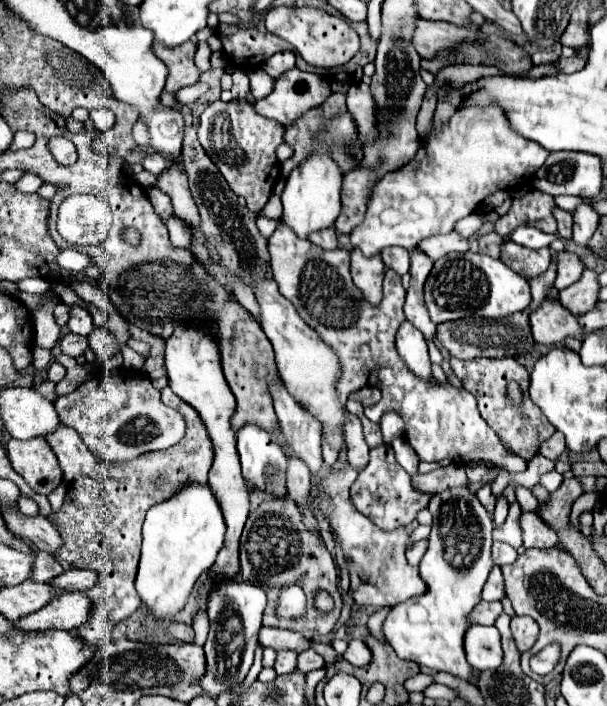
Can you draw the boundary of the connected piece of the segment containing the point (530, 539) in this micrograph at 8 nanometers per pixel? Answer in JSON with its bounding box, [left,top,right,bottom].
[520,512,558,548]

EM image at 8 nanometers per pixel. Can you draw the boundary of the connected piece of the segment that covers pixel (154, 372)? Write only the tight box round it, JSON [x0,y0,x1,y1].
[143,355,166,380]

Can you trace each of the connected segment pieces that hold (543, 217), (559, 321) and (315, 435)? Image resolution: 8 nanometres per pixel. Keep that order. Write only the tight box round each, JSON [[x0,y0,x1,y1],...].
[[494,190,556,236],[530,300,584,344],[270,380,324,476]]

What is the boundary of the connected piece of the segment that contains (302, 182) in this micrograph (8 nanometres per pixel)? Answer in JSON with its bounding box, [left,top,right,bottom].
[280,112,356,238]

